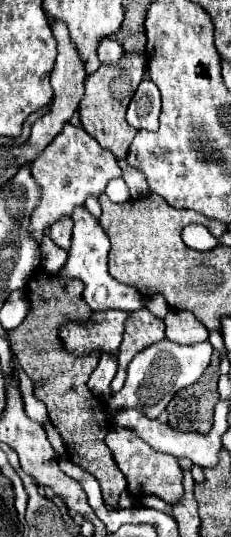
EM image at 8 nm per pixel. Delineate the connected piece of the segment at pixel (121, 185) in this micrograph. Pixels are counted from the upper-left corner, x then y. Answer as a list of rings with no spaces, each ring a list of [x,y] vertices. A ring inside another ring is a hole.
[[[119,177],[119,179],[113,179],[109,181],[107,189],[105,189],[105,195],[113,201],[113,203],[125,203],[129,199],[129,187],[125,185],[125,181]]]

